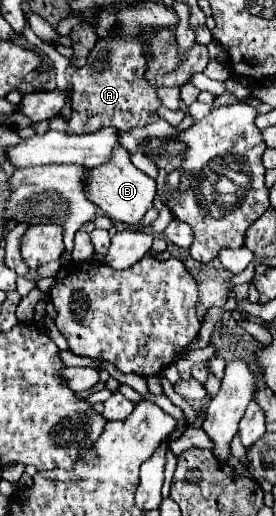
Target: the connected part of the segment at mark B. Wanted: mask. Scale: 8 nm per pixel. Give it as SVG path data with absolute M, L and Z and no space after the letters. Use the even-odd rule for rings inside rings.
M115 147L109 161L87 169L83 175L83 185L87 197L113 221L125 223L125 225L139 225L139 219L147 213L147 209L153 207L155 197L155 179L147 177L143 171L139 171L131 159L129 153L123 147Z

